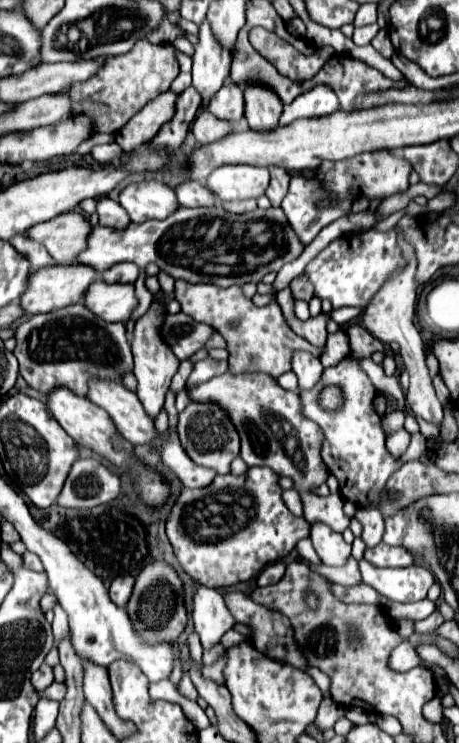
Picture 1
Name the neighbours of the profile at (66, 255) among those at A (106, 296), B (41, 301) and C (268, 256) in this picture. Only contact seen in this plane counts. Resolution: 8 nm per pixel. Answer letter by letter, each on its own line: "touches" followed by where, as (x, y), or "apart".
A: apart
B: touches (65, 263)
C: touches (87, 245)

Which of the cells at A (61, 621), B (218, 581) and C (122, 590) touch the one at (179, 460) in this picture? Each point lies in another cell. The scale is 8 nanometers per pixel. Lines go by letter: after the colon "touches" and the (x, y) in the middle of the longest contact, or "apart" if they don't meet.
A: apart
B: touches (202, 486)
C: apart

